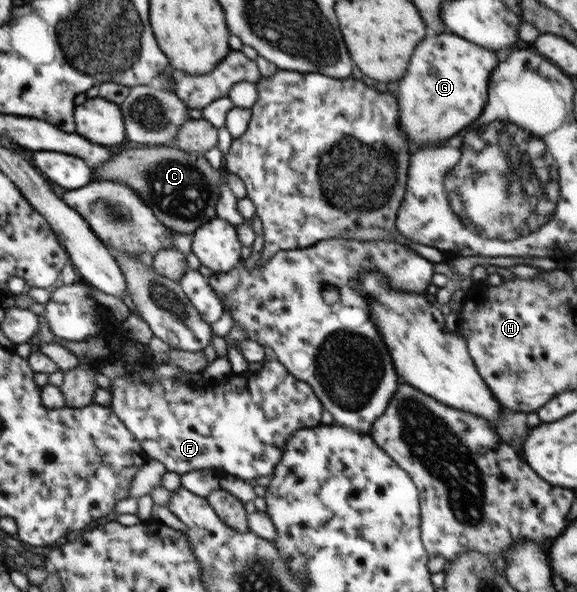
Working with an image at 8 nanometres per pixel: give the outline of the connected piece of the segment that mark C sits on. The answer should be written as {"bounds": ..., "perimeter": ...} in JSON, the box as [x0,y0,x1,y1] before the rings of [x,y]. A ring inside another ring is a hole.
{"bounds":[96,145,226,234],"perimeter":[[[168,145],[122,149],[118,151],[118,156],[100,168],[96,180],[100,178],[130,182],[130,190],[134,190],[152,208],[164,226],[183,234],[192,234],[204,223],[217,218],[216,203],[220,200],[220,185],[223,179],[226,181],[225,171],[214,169],[204,155]]]}

